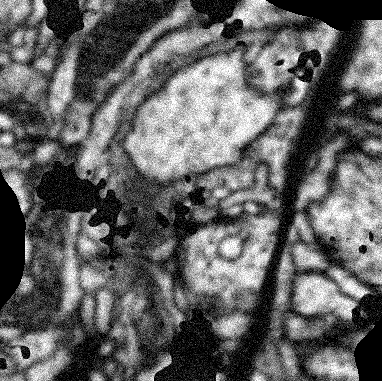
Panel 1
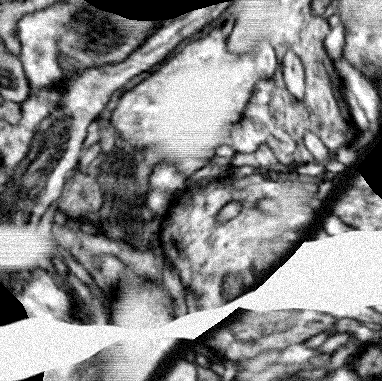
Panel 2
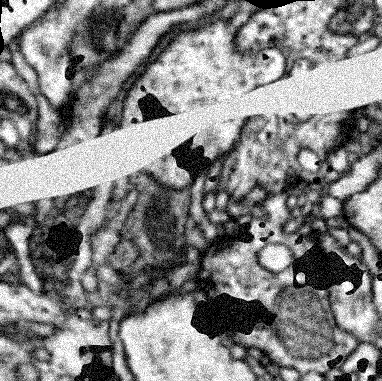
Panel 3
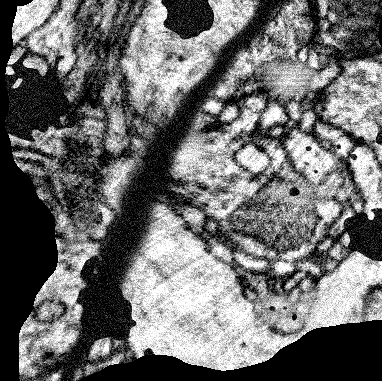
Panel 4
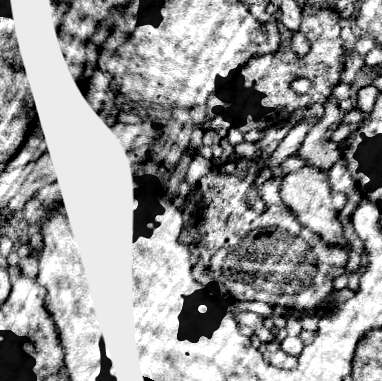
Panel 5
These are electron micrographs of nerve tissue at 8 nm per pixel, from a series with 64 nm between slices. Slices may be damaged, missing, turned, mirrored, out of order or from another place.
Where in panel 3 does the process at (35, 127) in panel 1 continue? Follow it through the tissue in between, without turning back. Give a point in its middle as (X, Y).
(10, 95)

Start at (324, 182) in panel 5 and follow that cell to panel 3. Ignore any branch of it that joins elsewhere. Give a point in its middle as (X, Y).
(352, 299)

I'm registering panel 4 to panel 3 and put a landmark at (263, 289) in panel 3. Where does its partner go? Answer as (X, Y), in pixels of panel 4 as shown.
(246, 189)

